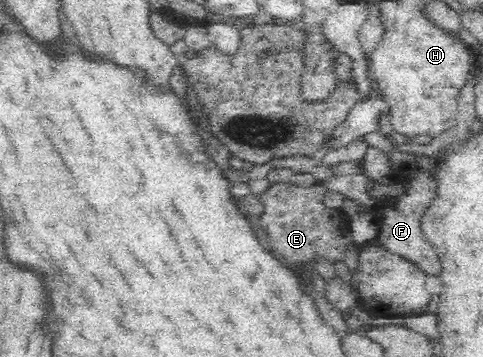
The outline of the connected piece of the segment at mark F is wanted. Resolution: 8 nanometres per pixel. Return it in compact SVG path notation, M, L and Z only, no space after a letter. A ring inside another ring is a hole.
M410 169L409 174L415 174L415 181L406 188L401 196L394 197L386 204L379 201L372 210L378 216L380 235L375 242L389 251L392 255L400 256L404 261L417 266L427 276L440 275L442 268L440 258L432 244L425 238L422 231L422 220L429 205L437 197L437 182L432 172Z

